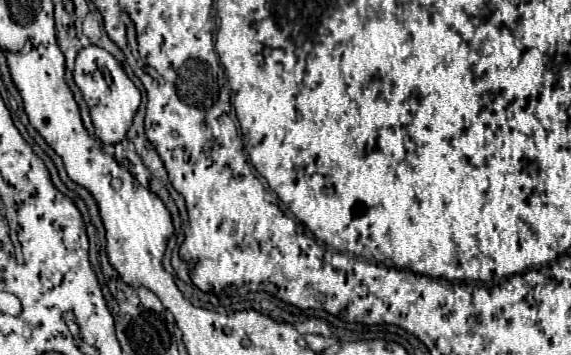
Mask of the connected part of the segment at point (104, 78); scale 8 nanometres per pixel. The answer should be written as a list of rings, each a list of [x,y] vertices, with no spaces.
[[[91,44],[91,46],[85,46],[77,54],[73,78],[89,106],[97,138],[101,138],[103,144],[121,142],[125,138],[125,134],[131,126],[131,120],[139,108],[139,102],[141,102],[141,94],[139,94],[137,86],[125,74],[123,66],[105,48]]]

